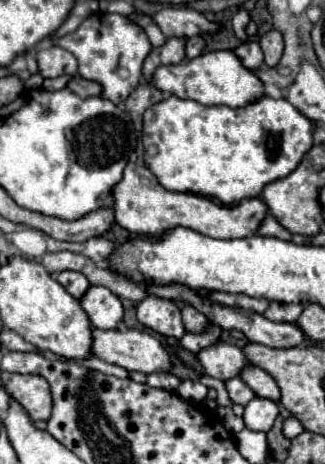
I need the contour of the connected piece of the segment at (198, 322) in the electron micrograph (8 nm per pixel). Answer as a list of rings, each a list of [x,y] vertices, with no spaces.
[[[185,305],[181,309],[181,313],[183,313],[183,325],[185,325],[187,333],[201,333],[201,331],[207,329],[209,319],[203,313],[195,311],[191,305]]]

